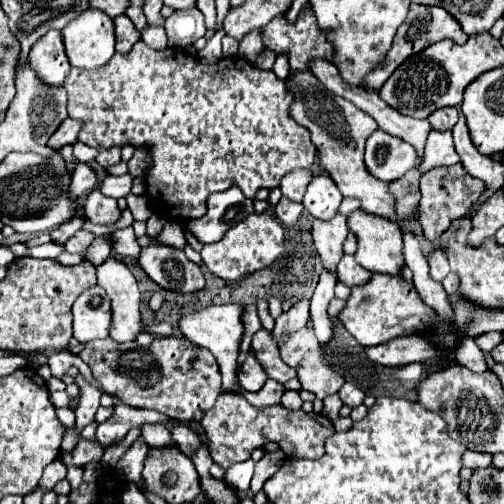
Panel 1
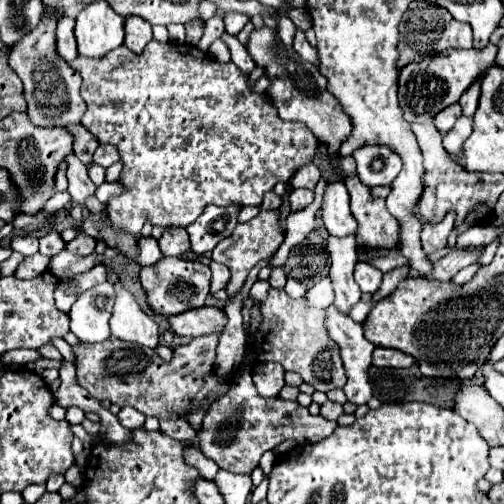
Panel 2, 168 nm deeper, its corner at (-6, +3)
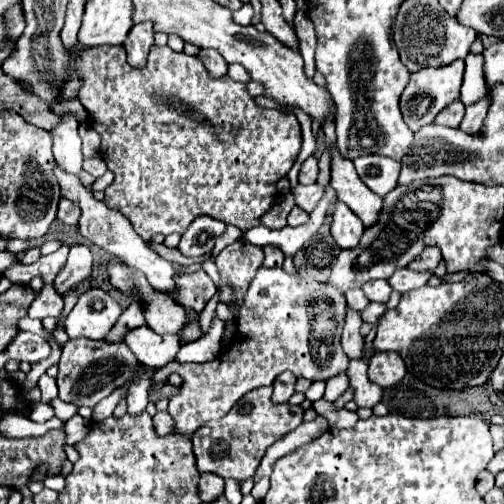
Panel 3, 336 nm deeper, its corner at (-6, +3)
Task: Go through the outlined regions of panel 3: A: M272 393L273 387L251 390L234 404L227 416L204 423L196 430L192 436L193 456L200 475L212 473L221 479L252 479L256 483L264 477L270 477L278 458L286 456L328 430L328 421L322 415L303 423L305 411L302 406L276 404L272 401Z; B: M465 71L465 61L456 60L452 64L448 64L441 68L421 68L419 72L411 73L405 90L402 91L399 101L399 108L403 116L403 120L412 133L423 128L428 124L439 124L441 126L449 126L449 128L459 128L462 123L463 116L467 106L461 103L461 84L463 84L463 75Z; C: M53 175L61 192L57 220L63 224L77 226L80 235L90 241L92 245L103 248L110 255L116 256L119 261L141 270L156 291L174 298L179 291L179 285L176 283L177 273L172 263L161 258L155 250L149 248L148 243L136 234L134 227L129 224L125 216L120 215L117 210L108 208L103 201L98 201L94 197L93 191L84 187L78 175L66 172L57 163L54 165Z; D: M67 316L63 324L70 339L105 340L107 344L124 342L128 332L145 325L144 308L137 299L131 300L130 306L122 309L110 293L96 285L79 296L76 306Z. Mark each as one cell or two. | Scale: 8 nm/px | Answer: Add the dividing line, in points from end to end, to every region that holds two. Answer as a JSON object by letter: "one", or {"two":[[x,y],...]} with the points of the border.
{"A":{"two":[[302,423],[266,449],[251,478]]},"B":{"two":[[459,99],[455,99],[444,107],[435,116],[435,122]]},"C":{"two":[[61,197],[71,200],[80,209],[77,225]]},"D":{"two":[[123,309],[115,324],[103,337],[104,339]]}}

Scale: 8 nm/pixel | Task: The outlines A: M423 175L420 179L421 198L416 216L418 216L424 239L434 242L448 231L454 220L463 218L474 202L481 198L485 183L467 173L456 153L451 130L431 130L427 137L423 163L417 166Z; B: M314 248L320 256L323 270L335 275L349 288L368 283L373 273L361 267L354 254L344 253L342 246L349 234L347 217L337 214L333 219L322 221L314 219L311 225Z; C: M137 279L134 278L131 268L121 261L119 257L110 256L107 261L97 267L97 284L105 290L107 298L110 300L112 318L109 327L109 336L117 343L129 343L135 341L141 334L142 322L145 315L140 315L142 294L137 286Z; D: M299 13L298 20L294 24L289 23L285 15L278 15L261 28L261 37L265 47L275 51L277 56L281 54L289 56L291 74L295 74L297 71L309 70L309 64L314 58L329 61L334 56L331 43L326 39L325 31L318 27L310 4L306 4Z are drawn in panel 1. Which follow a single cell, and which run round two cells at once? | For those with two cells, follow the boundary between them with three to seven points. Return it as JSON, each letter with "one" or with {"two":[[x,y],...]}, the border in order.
{"A":{"two":[[460,163],[457,162],[445,167],[435,167],[423,174]]},"B":{"two":[[345,254],[336,265],[336,276],[339,279]]},"C":"one","D":"one"}

